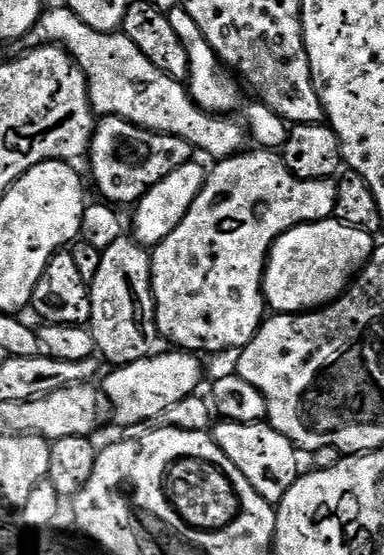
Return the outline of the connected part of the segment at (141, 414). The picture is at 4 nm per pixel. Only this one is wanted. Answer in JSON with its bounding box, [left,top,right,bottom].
[101,349,203,427]

